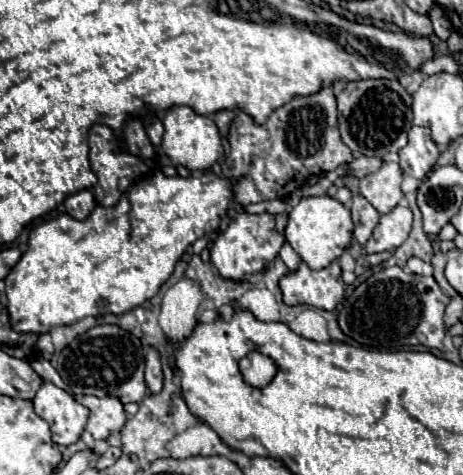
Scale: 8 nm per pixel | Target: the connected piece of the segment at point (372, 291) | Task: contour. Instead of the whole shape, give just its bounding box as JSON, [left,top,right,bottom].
[337,267,447,351]

